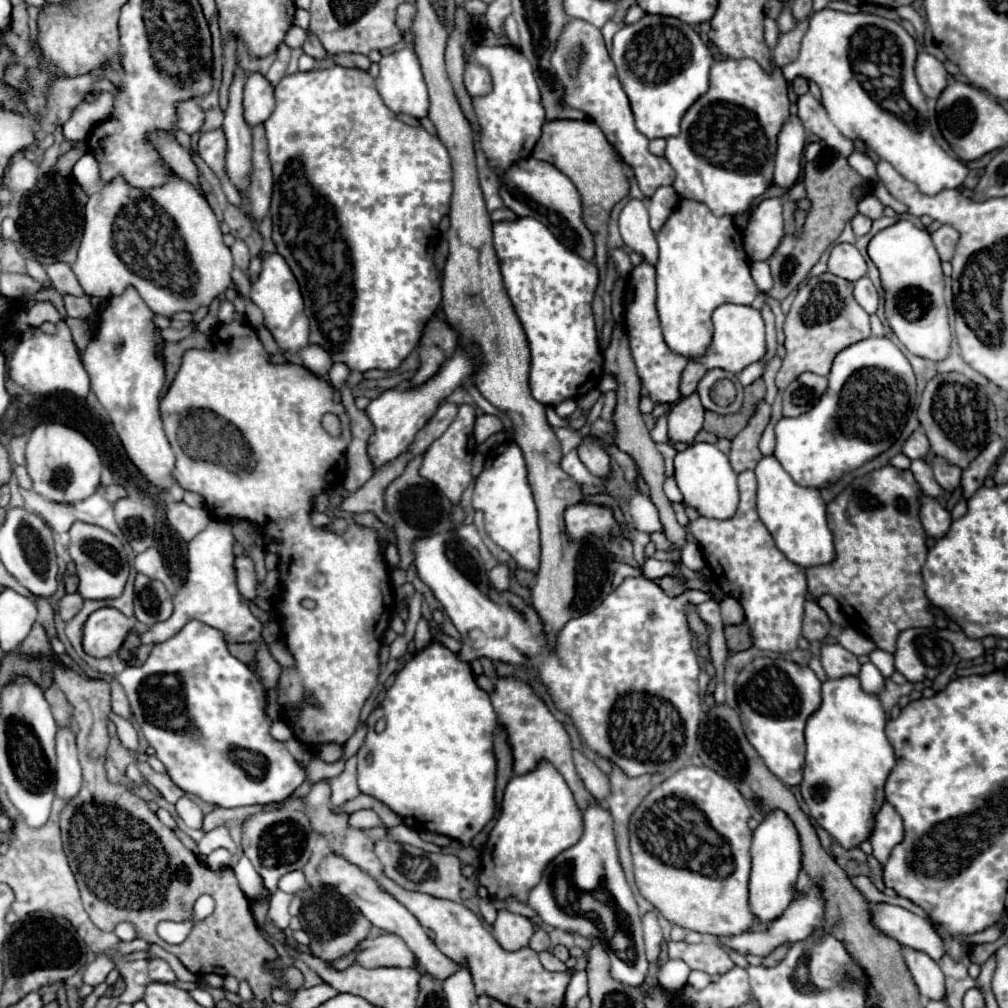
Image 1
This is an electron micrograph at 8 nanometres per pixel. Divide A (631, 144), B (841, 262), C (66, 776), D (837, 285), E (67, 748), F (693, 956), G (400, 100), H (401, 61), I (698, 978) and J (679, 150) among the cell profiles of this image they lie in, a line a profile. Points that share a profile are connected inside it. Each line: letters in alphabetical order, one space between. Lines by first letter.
A
B
C E
D
F
G H
I
J

